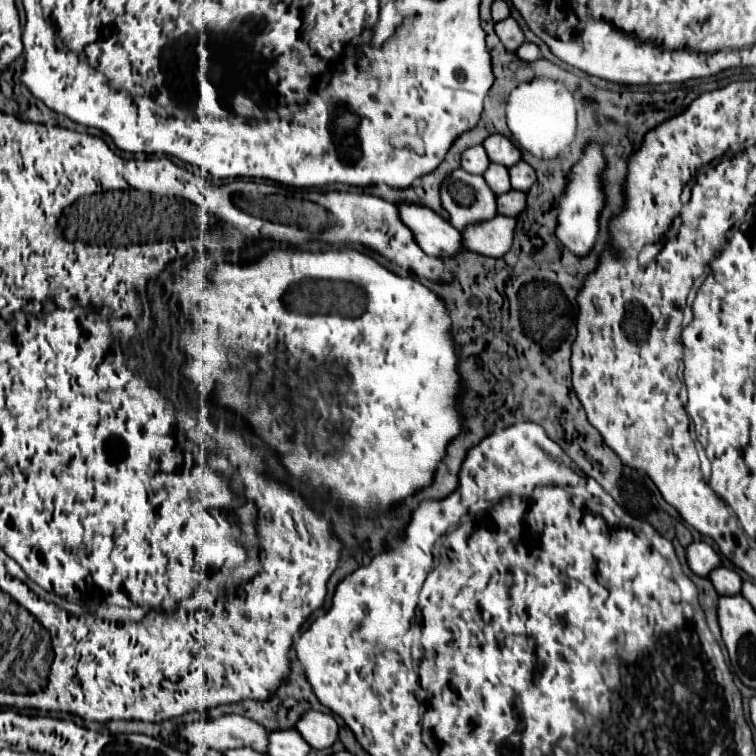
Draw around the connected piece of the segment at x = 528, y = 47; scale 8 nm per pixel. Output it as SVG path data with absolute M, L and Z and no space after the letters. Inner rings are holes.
M523 43L523 47L517 49L517 55L523 61L535 61L535 59L539 59L539 47L535 43Z

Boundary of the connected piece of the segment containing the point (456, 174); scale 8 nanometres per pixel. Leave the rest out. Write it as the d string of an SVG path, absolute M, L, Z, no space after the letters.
M463 169L453 171L441 185L441 201L443 207L447 209L447 213L451 215L449 223L453 223L453 227L457 229L465 229L467 225L473 223L485 223L489 219L497 217L497 197L493 191L489 191L489 185L485 183L485 179L481 175L471 175Z

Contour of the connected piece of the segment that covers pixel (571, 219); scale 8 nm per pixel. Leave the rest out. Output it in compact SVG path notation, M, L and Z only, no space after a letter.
M593 143L587 145L585 157L573 167L569 187L565 189L565 195L561 195L559 199L559 225L555 229L555 235L575 255L587 255L595 243L595 235L599 229L597 219L603 207L603 191L601 191L601 179L599 179L603 167L605 167L605 159L601 155L601 149Z

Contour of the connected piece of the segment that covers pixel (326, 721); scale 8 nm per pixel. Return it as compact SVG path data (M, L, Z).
M307 711L295 727L315 749L329 749L339 739L339 725L329 713Z

